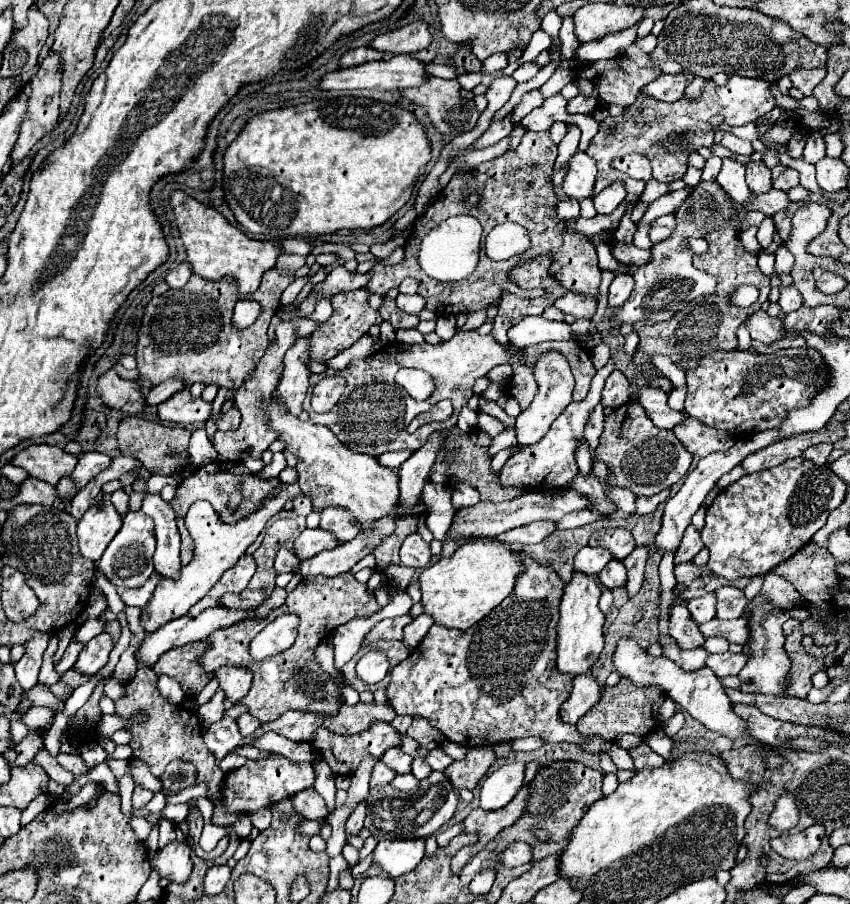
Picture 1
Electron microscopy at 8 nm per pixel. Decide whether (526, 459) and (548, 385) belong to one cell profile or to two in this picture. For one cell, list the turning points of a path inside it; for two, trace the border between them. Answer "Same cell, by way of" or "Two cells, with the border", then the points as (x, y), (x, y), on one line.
Two cells, with the border (522, 447), (536, 444), (539, 440), (542, 440), (551, 429), (551, 424), (574, 401)

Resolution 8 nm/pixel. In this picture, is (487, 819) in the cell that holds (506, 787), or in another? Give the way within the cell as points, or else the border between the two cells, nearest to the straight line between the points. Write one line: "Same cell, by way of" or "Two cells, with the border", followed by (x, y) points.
Two cells, with the border (480, 807), (483, 810), (504, 808), (507, 804), (511, 803), (511, 800), (514, 800), (517, 792), (524, 785)

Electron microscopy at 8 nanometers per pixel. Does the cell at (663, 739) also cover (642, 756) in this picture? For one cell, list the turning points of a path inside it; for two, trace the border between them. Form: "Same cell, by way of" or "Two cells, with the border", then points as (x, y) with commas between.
Two cells, with the border (644, 741), (654, 752), (656, 752), (656, 754), (662, 756), (662, 758), (664, 758), (666, 762)

